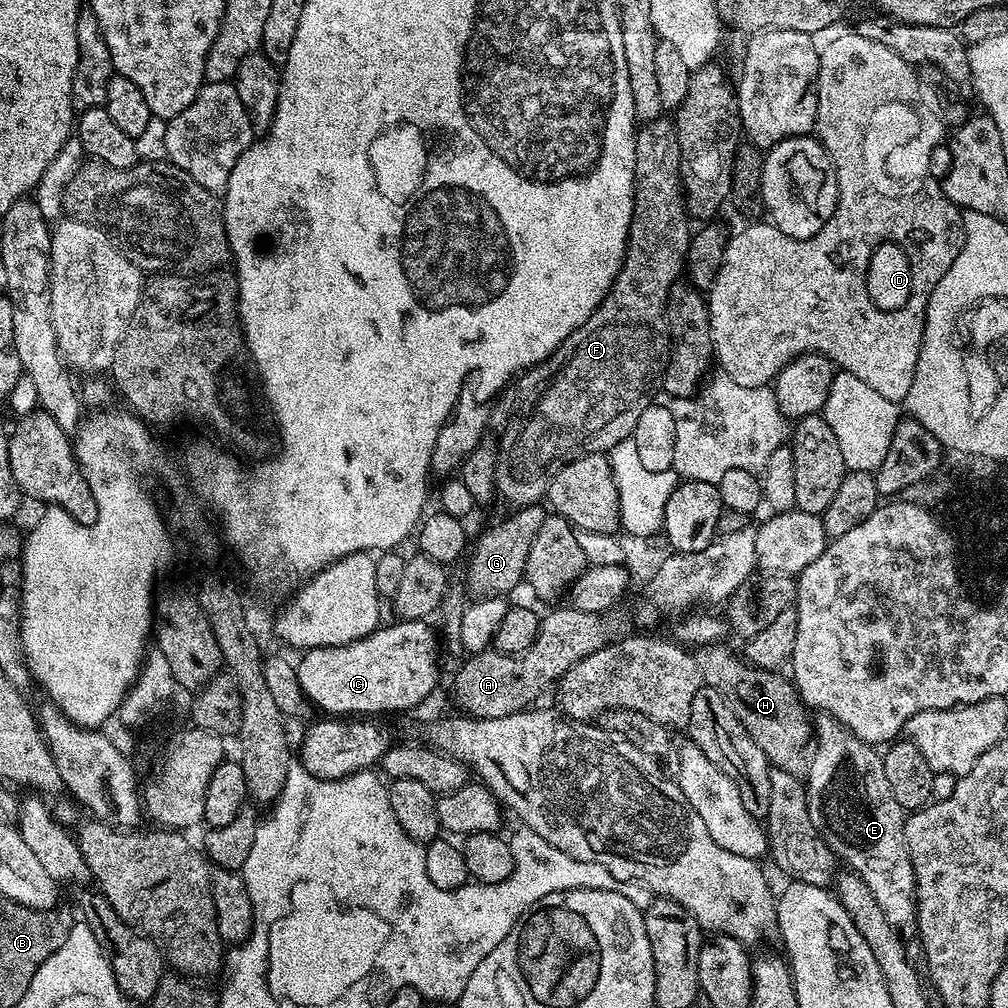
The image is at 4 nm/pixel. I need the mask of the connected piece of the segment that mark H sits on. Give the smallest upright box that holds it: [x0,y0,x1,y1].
[699,646,814,777]

